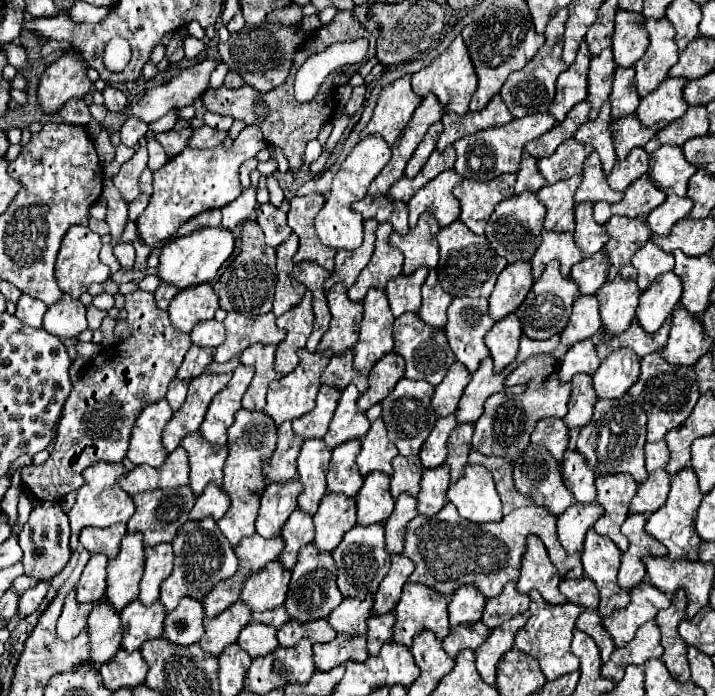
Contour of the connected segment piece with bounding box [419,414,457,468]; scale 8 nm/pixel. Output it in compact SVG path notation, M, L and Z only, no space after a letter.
M455 414L445 416L445 418L437 418L435 428L431 430L427 442L423 444L423 448L419 452L423 468L437 468L437 466L441 466L445 462L445 458L447 458L447 446L445 444L447 444L449 432L455 426L457 426Z

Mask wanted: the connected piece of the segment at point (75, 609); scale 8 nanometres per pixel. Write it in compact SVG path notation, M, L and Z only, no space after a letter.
M71 590L65 598L65 606L63 606L63 612L57 622L57 638L67 642L67 640L73 640L81 630L85 630L91 608L93 608L91 602L87 602L87 604L77 602L75 590Z

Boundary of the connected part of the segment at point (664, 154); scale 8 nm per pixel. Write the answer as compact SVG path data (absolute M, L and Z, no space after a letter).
M661 146L651 154L649 160L649 176L659 190L665 194L685 196L689 178L697 172L695 166L687 164L683 158L683 150L679 146Z

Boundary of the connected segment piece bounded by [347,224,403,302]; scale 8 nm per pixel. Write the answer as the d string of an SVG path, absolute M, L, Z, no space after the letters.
M379 224L377 238L375 238L375 250L369 260L369 264L361 270L355 286L347 290L349 298L353 302L363 302L369 288L385 288L385 284L393 278L397 278L403 270L403 254L397 248L389 246L389 234L393 232L391 224Z

